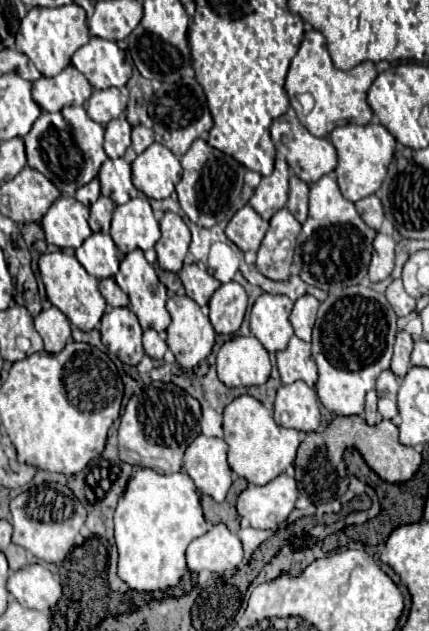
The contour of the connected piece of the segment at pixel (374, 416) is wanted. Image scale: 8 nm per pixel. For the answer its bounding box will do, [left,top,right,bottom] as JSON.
[364,390,382,424]

